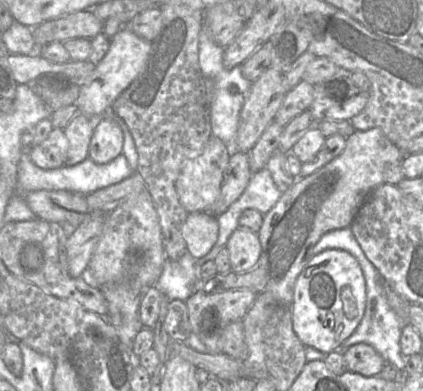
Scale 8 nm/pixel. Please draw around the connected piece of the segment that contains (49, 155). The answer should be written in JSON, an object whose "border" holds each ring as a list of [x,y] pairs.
{"border":[[[54,128],[40,145],[28,149],[28,156],[41,169],[56,169],[65,165],[68,148],[64,129]]]}

